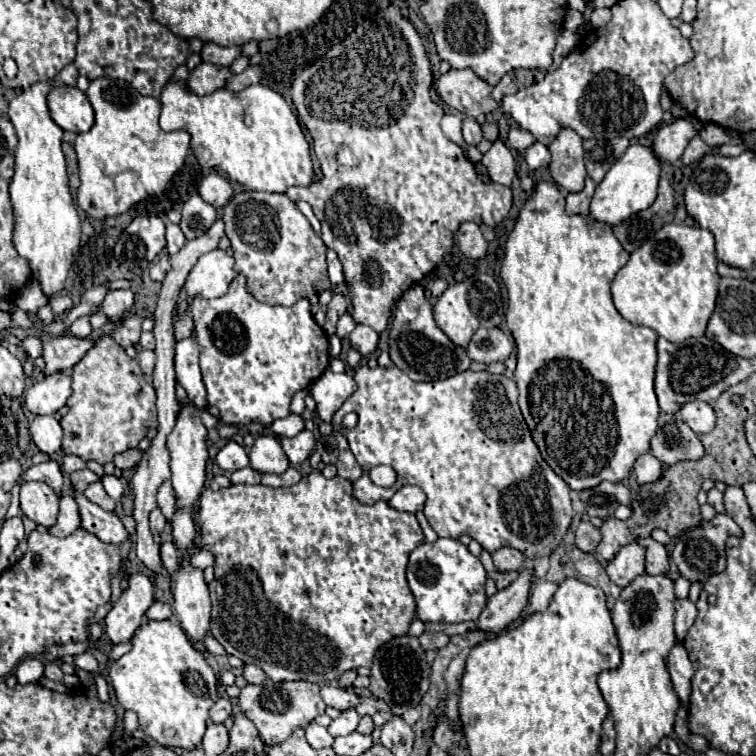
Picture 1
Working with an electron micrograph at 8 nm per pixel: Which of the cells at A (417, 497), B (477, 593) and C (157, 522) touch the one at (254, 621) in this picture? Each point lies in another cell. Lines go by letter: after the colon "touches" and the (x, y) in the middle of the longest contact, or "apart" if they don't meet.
A: touches (400, 510)
B: touches (412, 550)
C: apart

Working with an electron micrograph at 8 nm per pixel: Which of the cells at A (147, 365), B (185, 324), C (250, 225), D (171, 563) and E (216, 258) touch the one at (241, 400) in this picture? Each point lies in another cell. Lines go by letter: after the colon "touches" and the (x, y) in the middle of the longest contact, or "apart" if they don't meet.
A: apart
B: touches (192, 321)
C: touches (266, 302)
D: apart
E: touches (216, 296)

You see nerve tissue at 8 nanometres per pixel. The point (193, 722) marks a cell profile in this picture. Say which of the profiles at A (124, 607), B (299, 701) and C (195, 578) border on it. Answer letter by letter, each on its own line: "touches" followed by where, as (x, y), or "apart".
A: touches (137, 629)
B: apart
C: touches (188, 636)

